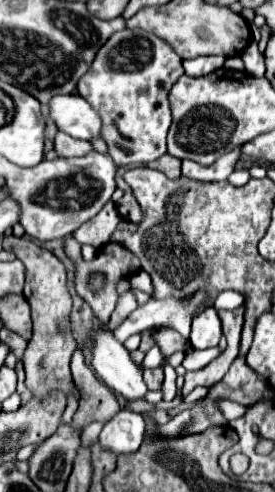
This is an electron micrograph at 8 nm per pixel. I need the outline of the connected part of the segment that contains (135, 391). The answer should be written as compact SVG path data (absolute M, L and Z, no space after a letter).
M97 330L91 334L93 340L93 368L99 378L117 394L127 400L145 400L149 392L143 370L145 364L135 364L121 342L111 332Z

